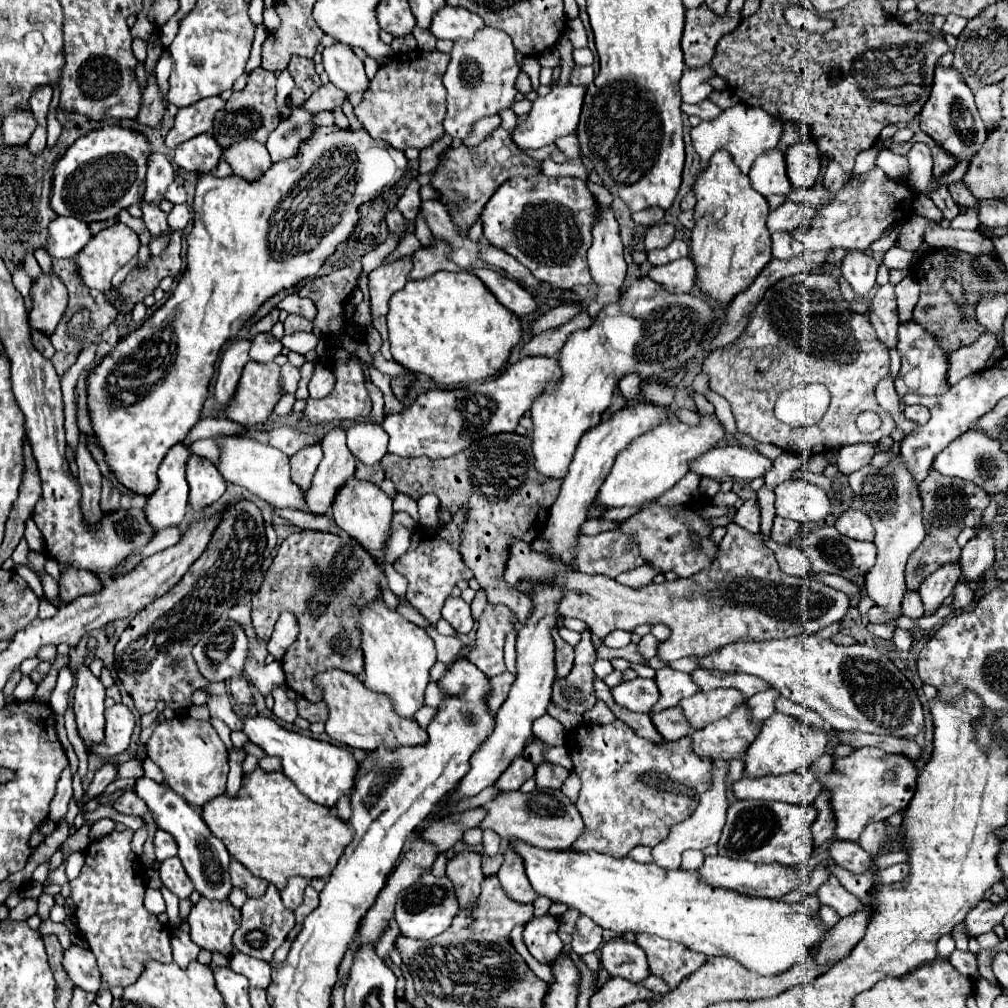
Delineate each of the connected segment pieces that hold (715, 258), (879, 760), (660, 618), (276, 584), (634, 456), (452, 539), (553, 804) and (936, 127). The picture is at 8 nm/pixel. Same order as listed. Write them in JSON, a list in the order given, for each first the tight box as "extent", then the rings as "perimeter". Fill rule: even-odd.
[{"extent":[689,151,771,307],"perimeter":[[[717,151],[709,167],[697,175],[693,185],[697,195],[695,227],[689,241],[689,257],[695,263],[695,283],[721,307],[745,291],[761,269],[771,261],[771,233],[767,231],[767,199],[751,187],[747,175],[739,171],[727,151]]]},{"extent":[821,747,917,841],"perimeter":[[[863,747],[849,757],[837,757],[831,773],[823,775],[821,783],[831,791],[831,805],[837,817],[835,837],[857,841],[871,821],[885,821],[893,813],[907,809],[915,795],[917,767],[915,761],[907,761],[907,757],[889,755],[877,747]],[[887,773],[891,773],[891,777],[887,777]]]},{"extent":[505,523,849,661],"perimeter":[[[735,523],[727,525],[715,561],[689,579],[631,589],[601,575],[573,571],[569,577],[563,577],[565,573],[569,571],[549,555],[533,553],[525,541],[517,541],[511,547],[505,581],[523,593],[529,593],[539,581],[559,581],[567,589],[559,603],[561,615],[585,621],[597,637],[605,637],[615,629],[631,633],[643,623],[663,623],[671,627],[671,637],[659,645],[657,653],[663,661],[691,655],[705,657],[735,641],[767,641],[817,633],[823,627],[841,621],[849,609],[849,597],[845,593],[819,581],[805,581],[803,577],[783,573],[759,533],[751,535]]]},{"extent":[253,531,381,701],"perimeter":[[[299,531],[291,533],[279,547],[277,557],[273,559],[273,565],[269,567],[265,581],[253,599],[253,627],[257,631],[257,637],[261,641],[269,641],[273,627],[281,615],[281,611],[291,611],[299,621],[299,637],[293,645],[287,647],[281,665],[287,677],[287,685],[299,693],[301,697],[309,701],[321,701],[323,693],[315,689],[315,673],[321,673],[323,669],[343,669],[345,673],[351,673],[355,677],[361,677],[363,673],[363,651],[361,651],[361,637],[357,629],[357,615],[355,603],[373,603],[381,597],[379,591],[379,577],[381,569],[375,563],[375,559],[349,535],[331,535],[321,531]]]},{"extent":[597,413,723,507],"perimeter":[[[699,413],[699,425],[695,427],[681,421],[667,421],[651,429],[651,433],[637,437],[635,441],[631,441],[631,445],[627,445],[627,449],[617,455],[609,477],[601,485],[597,503],[603,503],[605,507],[623,507],[653,501],[655,497],[671,489],[689,471],[689,461],[707,453],[707,449],[717,447],[723,437],[723,423],[717,417],[705,413]]]},{"extent":[395,523,473,625],"perimeter":[[[437,523],[433,527],[417,527],[417,533],[411,537],[411,547],[409,551],[399,557],[395,563],[395,569],[407,577],[409,587],[407,587],[407,599],[409,603],[435,625],[441,619],[441,607],[445,599],[451,595],[453,587],[457,585],[459,579],[469,581],[473,577],[473,571],[463,563],[459,545],[459,527],[455,523]]]},{"extent":[479,787,583,851],"perimeter":[[[537,787],[527,795],[521,791],[499,793],[495,799],[487,801],[483,809],[487,811],[487,817],[479,823],[479,829],[491,829],[507,841],[525,841],[541,849],[565,851],[571,849],[573,841],[583,833],[583,819],[563,791]]]},{"extent":[919,65,987,163],"perimeter":[[[941,65],[935,67],[935,83],[931,89],[931,97],[923,107],[923,111],[919,113],[919,119],[921,119],[919,123],[921,131],[933,137],[935,143],[943,147],[947,153],[951,153],[959,163],[971,161],[987,139],[987,129],[977,113],[973,93],[963,83],[961,73],[955,67],[941,67]]]}]

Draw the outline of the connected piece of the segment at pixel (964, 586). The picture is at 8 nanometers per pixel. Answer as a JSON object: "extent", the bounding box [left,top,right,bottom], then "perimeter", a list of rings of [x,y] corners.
{"extent":[951,581,973,611],"perimeter":[[[959,581],[959,583],[955,585],[953,595],[955,595],[955,599],[953,599],[951,607],[953,607],[955,611],[965,611],[965,609],[971,607],[971,603],[973,603],[973,589],[971,589],[969,583]]]}

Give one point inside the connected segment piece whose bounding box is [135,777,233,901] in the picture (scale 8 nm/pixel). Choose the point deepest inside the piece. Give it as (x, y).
(205, 859)

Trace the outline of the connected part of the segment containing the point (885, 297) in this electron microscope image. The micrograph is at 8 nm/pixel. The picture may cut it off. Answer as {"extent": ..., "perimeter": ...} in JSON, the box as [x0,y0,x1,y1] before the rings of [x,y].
{"extent":[869,283,899,351],"perimeter":[[[887,283],[880,286],[874,298],[870,301],[870,305],[869,321],[875,327],[877,337],[883,343],[883,347],[889,351],[897,343],[897,325],[899,325],[893,285]]]}

